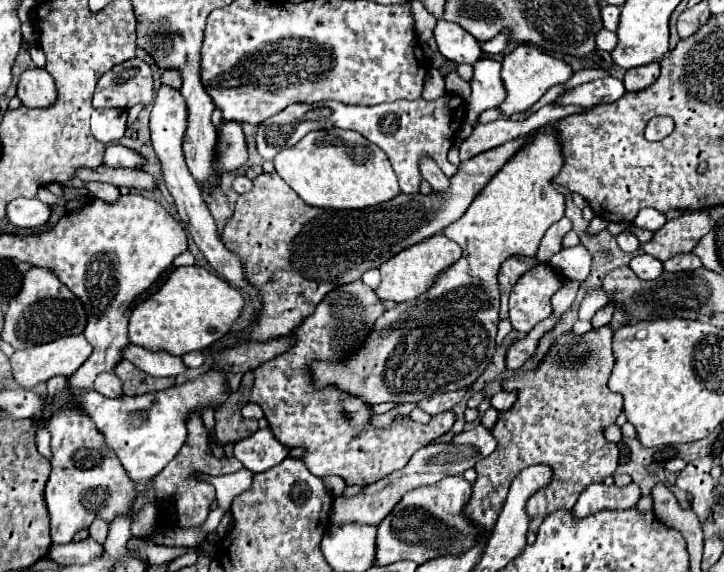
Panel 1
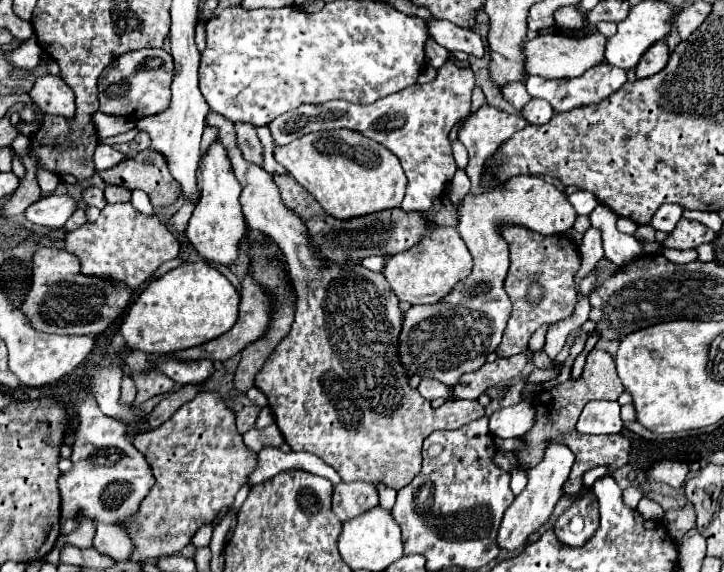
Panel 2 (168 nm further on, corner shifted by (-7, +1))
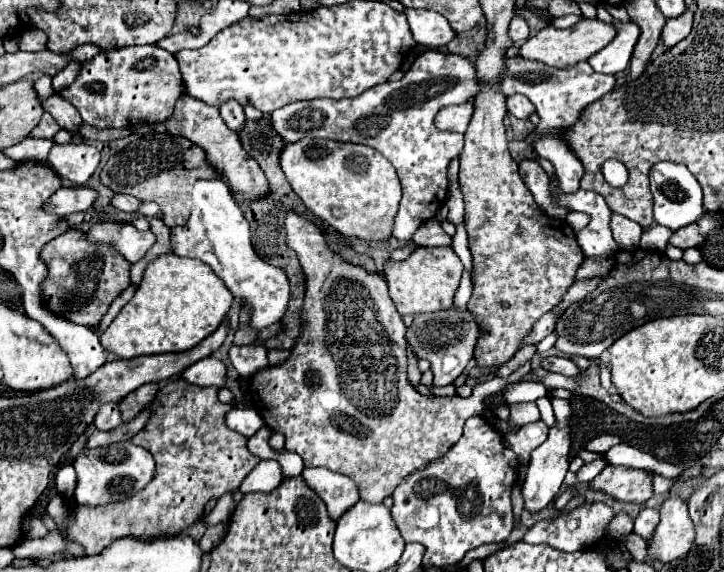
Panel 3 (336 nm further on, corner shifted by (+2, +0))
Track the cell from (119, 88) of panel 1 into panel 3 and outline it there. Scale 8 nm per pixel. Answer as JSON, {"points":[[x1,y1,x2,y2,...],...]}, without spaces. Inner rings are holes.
{"points":[[124,46,84,62,76,80,58,94,74,104,90,126,128,128,166,120,182,90,182,74,170,52,158,46]]}

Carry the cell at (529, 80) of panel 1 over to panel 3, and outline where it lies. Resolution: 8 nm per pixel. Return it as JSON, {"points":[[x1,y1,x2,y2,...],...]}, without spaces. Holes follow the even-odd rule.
{"points":[[582,18,578,24,574,24,572,28,566,28,566,30,558,30,554,26,548,26,548,28,540,30,534,38,526,40,520,46,520,56,530,58,530,60,540,60,540,62,546,62,546,64,556,66,556,68,564,68,568,64,588,60,592,54,596,54,608,42,612,42,614,36,616,36,616,22,608,24,608,22,602,22,598,18,596,20]]}

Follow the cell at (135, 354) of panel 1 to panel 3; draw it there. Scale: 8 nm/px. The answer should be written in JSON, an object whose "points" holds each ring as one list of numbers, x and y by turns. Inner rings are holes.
{"points":[[210,356,210,358,202,358,200,362,192,364,188,370,184,370,182,378,188,380,190,384,198,384,198,386,224,388,228,374,226,374,224,362]]}

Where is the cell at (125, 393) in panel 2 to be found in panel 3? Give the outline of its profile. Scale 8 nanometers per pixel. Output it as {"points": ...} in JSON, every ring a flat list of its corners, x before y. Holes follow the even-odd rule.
{"points":[[104,404,104,406,100,408,100,412,96,414,94,426,96,426,98,430,112,430,112,428,116,428,118,424,122,424,118,404]]}

